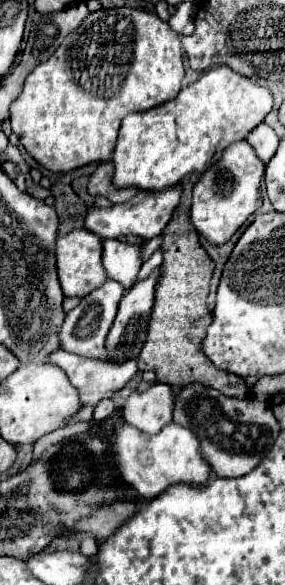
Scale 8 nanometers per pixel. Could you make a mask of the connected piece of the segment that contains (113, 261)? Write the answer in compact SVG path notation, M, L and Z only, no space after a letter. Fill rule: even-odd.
M119 240L103 242L103 266L107 270L107 278L113 278L123 284L123 288L131 288L141 268L141 248L131 246Z

